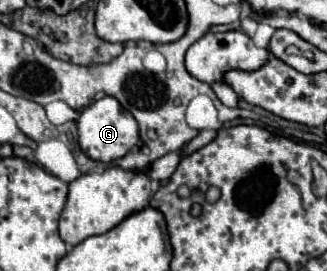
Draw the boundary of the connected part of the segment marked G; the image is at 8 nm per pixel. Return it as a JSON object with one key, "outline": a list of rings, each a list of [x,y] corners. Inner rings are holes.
{"outline":[[[102,97],[96,99],[92,105],[88,105],[80,119],[78,119],[78,145],[82,149],[84,155],[88,155],[94,161],[114,161],[124,157],[134,145],[138,143],[138,123],[132,117],[132,113],[128,113],[118,99],[114,97]]]}

